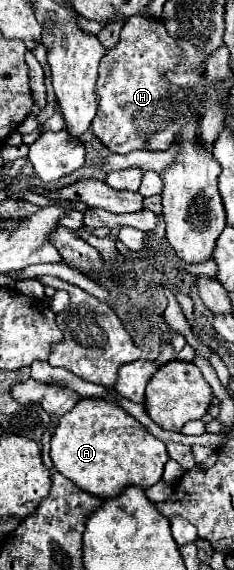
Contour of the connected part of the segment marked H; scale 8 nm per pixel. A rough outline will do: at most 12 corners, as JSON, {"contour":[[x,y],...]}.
{"contour":[[131,16],[99,64],[93,134],[167,150],[205,114],[209,80],[175,86],[181,48]]}

